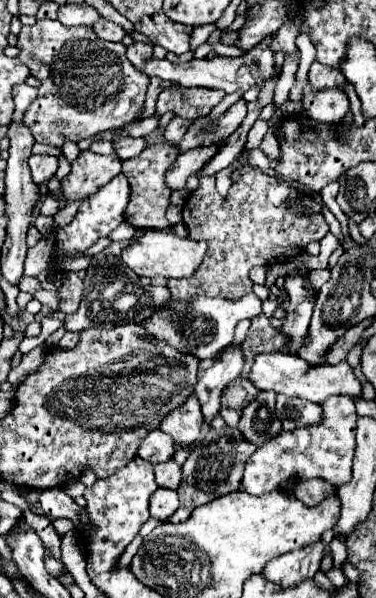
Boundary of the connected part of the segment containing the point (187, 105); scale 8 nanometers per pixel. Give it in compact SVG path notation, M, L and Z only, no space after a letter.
M170 85L158 97L156 115L164 115L164 113L172 111L174 115L194 121L194 119L206 117L210 113L210 109L222 101L222 97L224 97L224 93L210 91L210 89Z

